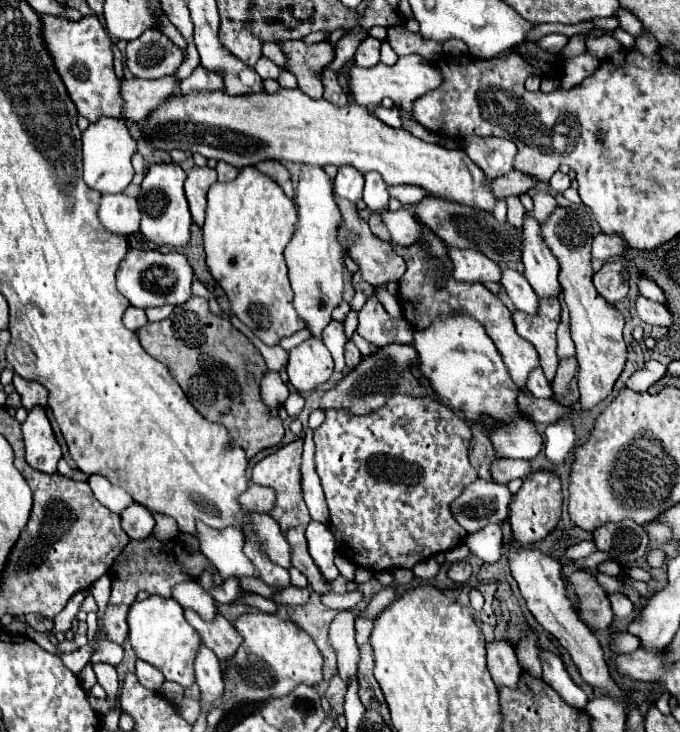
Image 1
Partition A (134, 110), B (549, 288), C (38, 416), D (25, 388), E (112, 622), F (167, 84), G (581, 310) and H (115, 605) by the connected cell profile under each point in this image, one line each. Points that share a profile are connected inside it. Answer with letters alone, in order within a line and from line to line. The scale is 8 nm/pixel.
A F
B
C
D
E H
G

